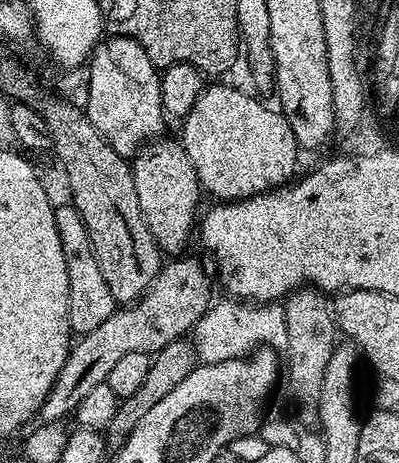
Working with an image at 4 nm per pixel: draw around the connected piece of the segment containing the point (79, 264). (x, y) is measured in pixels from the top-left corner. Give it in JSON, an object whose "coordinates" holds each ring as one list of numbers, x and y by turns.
{"coordinates":[[58,205,53,211,55,228,59,232,59,244,63,244,63,260,67,264,67,316,69,328,74,335,82,336,95,331,99,324,106,321,118,309,119,303,111,296,111,288,107,288,107,280,103,280,103,272,95,261,95,252,91,248,91,240,87,236,87,228,73,205]]}

